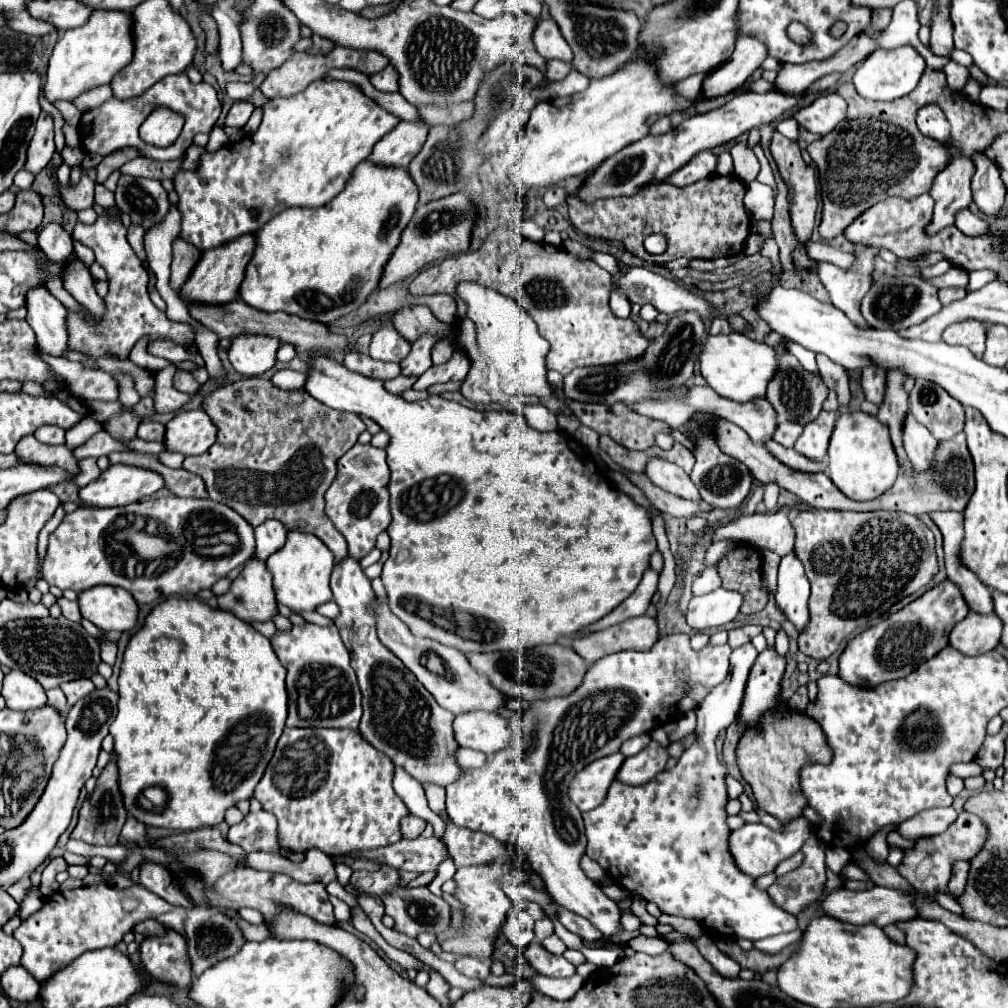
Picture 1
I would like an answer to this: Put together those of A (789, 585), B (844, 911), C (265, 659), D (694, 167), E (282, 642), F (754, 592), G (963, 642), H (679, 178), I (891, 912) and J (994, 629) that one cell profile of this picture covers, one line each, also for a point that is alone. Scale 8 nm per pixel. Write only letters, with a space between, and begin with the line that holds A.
A
B I
C
D H
E
F
G J

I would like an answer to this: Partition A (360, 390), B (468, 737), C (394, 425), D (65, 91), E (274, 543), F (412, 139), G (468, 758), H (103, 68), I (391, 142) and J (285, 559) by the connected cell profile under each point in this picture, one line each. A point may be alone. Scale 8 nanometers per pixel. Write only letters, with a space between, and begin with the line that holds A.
A C
B
D H
E
F I
G
J

